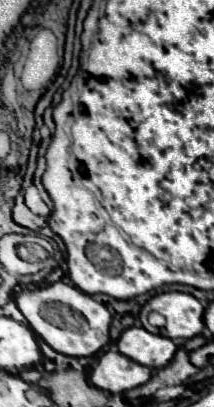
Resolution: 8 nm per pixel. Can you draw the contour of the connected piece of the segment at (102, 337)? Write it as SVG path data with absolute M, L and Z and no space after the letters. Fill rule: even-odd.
M56 282L44 288L20 292L16 296L16 304L24 314L24 318L28 320L28 324L32 326L32 330L38 336L42 336L44 342L60 354L74 358L82 358L82 356L90 358L110 340L108 328L112 322L112 314L104 304L96 302L92 296L80 292L74 286Z

